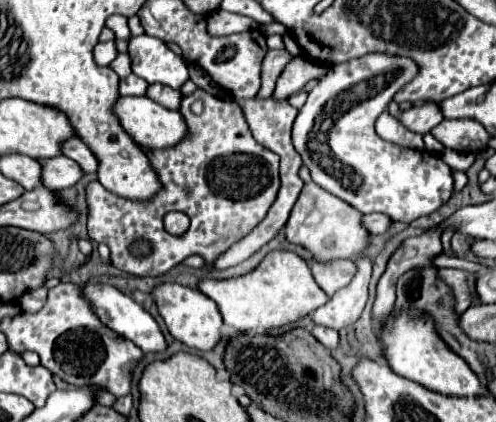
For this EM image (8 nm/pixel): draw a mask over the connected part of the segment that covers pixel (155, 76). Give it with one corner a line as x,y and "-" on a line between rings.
131,37
127,53
131,57
133,73
147,83
161,83
179,89
189,79
187,63
157,37

